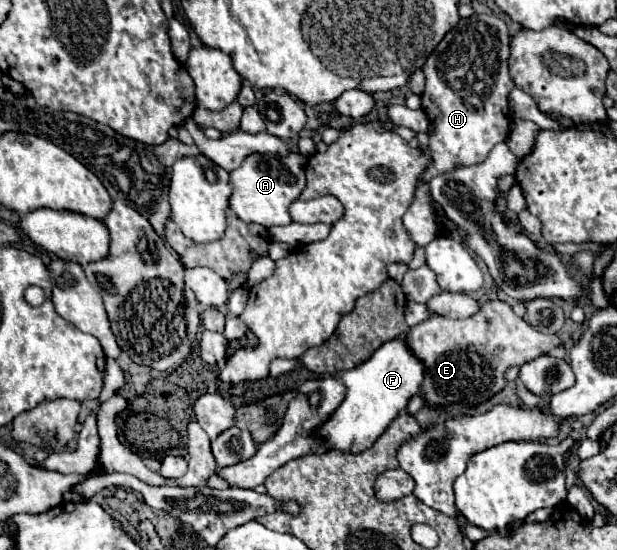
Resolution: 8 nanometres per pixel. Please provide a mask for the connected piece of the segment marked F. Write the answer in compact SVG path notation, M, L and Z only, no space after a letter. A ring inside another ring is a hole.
M406 335L386 341L380 349L374 351L374 355L366 363L362 363L362 367L354 367L338 375L348 387L348 393L338 411L334 411L334 415L320 427L318 435L326 439L328 447L350 453L364 451L382 435L382 431L386 431L392 419L406 409L410 397L420 391L424 373L426 367L422 359L418 359L408 347Z

